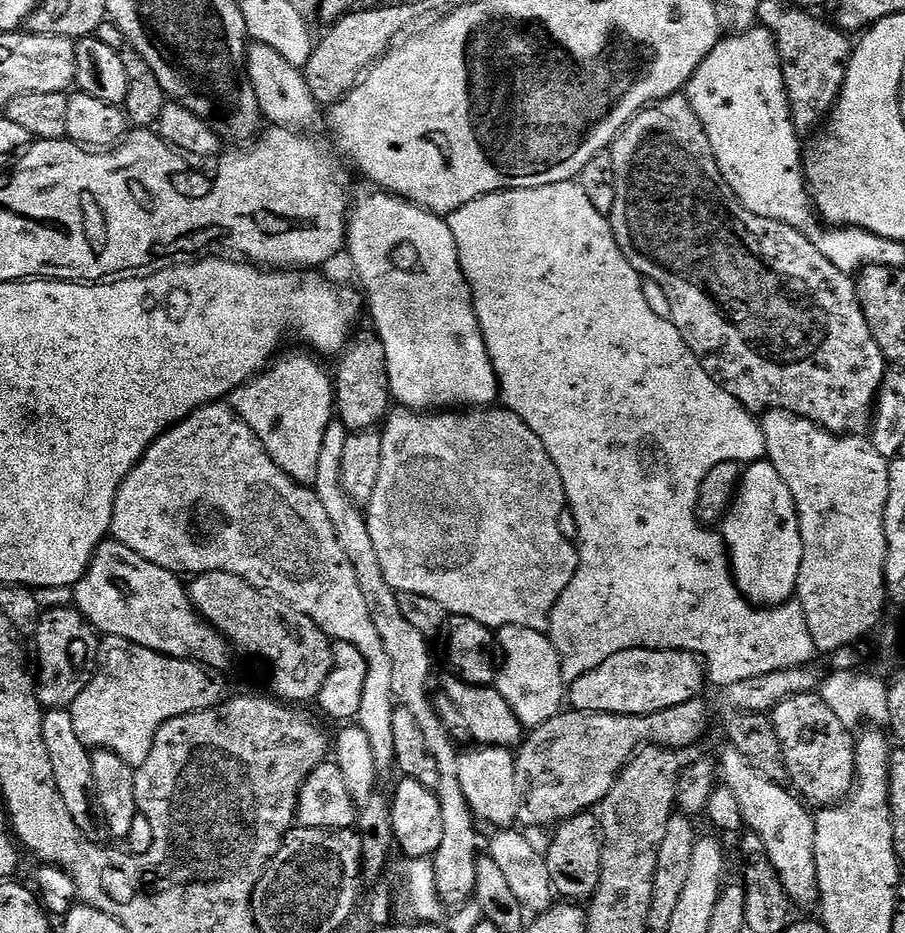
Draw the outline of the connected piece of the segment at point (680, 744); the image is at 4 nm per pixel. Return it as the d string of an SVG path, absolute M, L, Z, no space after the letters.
M703 699L682 702L682 706L670 706L645 716L615 716L601 712L561 711L559 716L550 718L542 726L531 729L526 739L515 753L514 777L517 786L516 819L525 829L555 826L562 820L581 815L585 810L592 810L610 794L612 784L620 775L629 760L649 744L660 748L685 750L708 728L708 708Z

